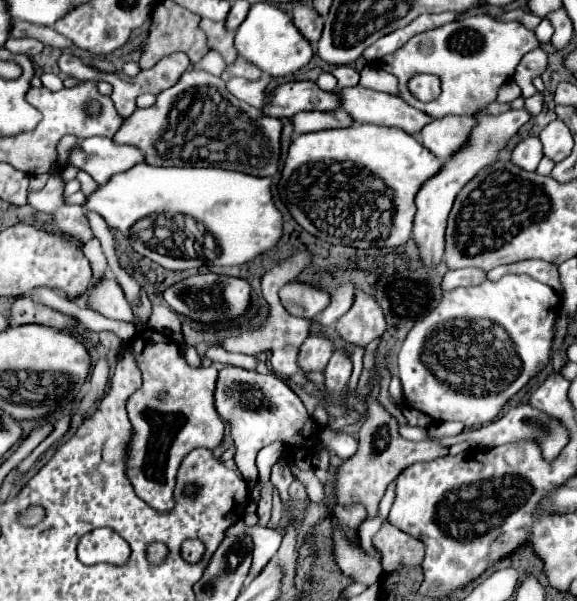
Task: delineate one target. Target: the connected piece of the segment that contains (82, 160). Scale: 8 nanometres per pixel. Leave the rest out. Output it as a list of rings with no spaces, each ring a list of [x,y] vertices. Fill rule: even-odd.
[[[89,137],[77,141],[69,151],[69,165],[83,169],[97,183],[105,183],[113,173],[127,171],[129,167],[143,161],[137,147],[115,145],[107,137]]]

